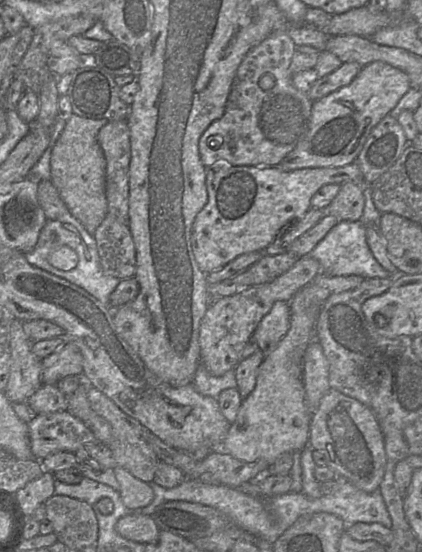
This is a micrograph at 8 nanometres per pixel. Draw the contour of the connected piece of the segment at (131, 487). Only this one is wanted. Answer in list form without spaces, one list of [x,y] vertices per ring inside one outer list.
[[[119,466],[113,470],[120,485],[118,492],[127,508],[133,511],[140,510],[153,501],[154,492],[148,483],[134,477],[129,471]]]

